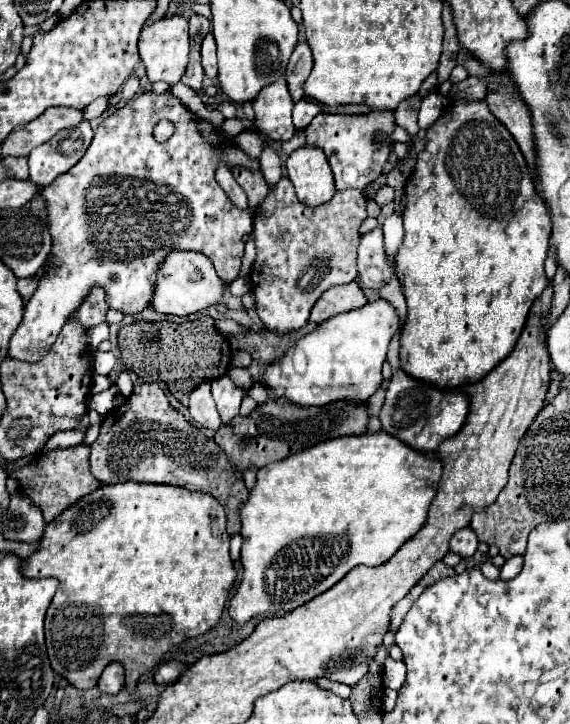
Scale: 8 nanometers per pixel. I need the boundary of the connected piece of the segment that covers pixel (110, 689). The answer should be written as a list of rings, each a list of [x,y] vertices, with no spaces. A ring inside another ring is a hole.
[[[110,663],[98,679],[98,689],[106,695],[116,695],[122,687],[124,687],[124,667],[120,663]]]

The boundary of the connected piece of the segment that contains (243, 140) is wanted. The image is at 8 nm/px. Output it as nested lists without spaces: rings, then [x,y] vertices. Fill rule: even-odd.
[[[244,129],[240,135],[238,135],[238,147],[242,151],[246,151],[250,157],[260,157],[260,153],[264,151],[266,147],[266,141],[260,137],[260,133],[252,131],[252,129]]]

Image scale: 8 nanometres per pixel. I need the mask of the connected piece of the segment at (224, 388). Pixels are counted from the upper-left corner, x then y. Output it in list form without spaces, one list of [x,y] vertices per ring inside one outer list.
[[[228,375],[212,381],[212,395],[218,407],[218,413],[222,417],[222,423],[230,423],[239,415],[242,391],[230,381]]]

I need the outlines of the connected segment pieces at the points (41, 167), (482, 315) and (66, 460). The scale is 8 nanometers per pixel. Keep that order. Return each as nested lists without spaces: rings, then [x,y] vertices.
[[[82,121],[74,129],[62,129],[56,137],[30,153],[30,181],[44,187],[58,175],[70,171],[86,153],[92,141],[92,127]]]
[[[456,99],[440,115],[440,119],[426,131],[424,149],[420,151],[420,155],[416,159],[416,169],[412,171],[410,181],[406,181],[406,197],[408,197],[408,203],[406,203],[406,209],[402,213],[406,233],[404,233],[404,243],[396,253],[398,277],[402,281],[400,285],[402,285],[402,291],[404,291],[404,297],[406,297],[406,305],[408,305],[406,325],[404,325],[402,335],[400,335],[402,369],[408,375],[412,373],[412,377],[416,377],[416,379],[436,383],[438,387],[460,387],[468,381],[478,381],[486,373],[490,373],[502,359],[506,359],[510,355],[510,351],[514,349],[514,345],[520,337],[520,331],[524,327],[526,315],[528,315],[534,299],[548,285],[548,277],[544,273],[544,259],[546,259],[548,247],[550,247],[548,207],[534,187],[526,159],[524,159],[522,151],[518,149],[518,143],[514,141],[514,137],[510,137],[510,131],[494,115],[490,115],[490,109],[488,109],[484,99],[482,101]]]
[[[86,445],[50,451],[50,453],[40,455],[34,463],[30,463],[10,475],[20,481],[20,491],[24,495],[28,495],[30,501],[44,513],[44,519],[54,521],[54,517],[64,513],[78,499],[82,499],[84,495],[88,495],[100,487],[100,481],[94,479],[94,475],[90,473],[88,453],[90,453],[90,447],[86,447]]]

